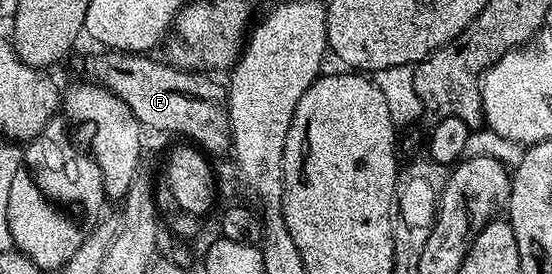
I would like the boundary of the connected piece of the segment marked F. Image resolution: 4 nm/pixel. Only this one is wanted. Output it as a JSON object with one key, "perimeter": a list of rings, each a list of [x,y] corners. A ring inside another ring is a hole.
{"perimeter":[[[98,50],[95,56],[86,60],[87,81],[99,84],[101,88],[107,88],[113,96],[120,98],[128,110],[137,118],[143,129],[154,132],[175,132],[178,138],[185,138],[193,142],[207,154],[227,151],[230,148],[230,111],[226,101],[228,92],[214,80],[209,80],[209,75],[201,71],[186,71],[183,68],[174,67],[169,62],[161,64],[158,60],[149,60],[146,54],[131,54],[117,50]]]}

